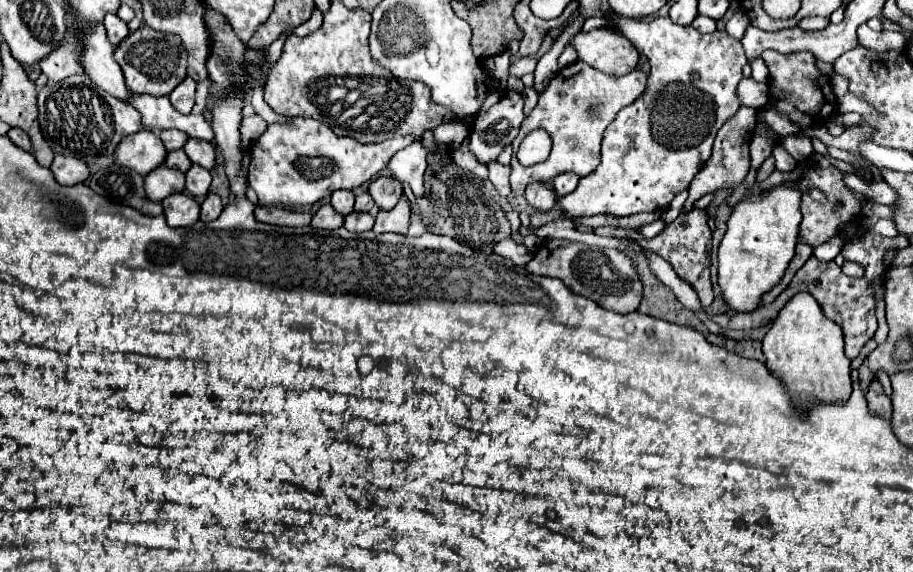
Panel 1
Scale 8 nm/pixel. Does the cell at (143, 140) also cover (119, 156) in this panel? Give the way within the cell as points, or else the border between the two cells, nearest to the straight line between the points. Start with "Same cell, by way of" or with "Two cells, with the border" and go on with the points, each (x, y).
Same cell, by way of (132, 152)

